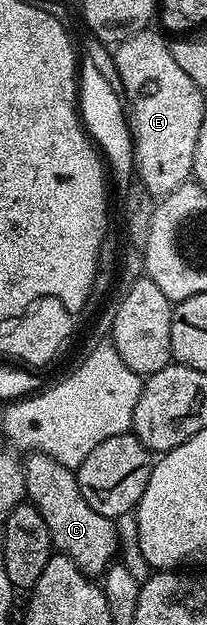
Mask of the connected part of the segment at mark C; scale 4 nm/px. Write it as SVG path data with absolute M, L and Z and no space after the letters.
M40 450L23 461L24 490L27 499L42 514L50 530L53 549L61 556L68 556L87 576L99 577L109 564L117 559L116 547L120 536L116 533L113 517L90 510L86 498L78 490L73 469L62 466L47 451Z

